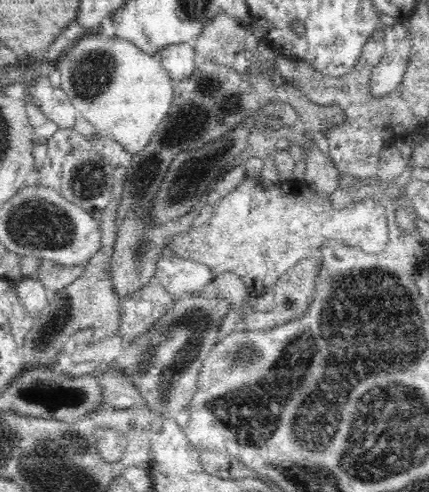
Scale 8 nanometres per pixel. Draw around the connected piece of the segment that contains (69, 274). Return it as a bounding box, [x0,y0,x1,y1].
[39,260,83,294]

